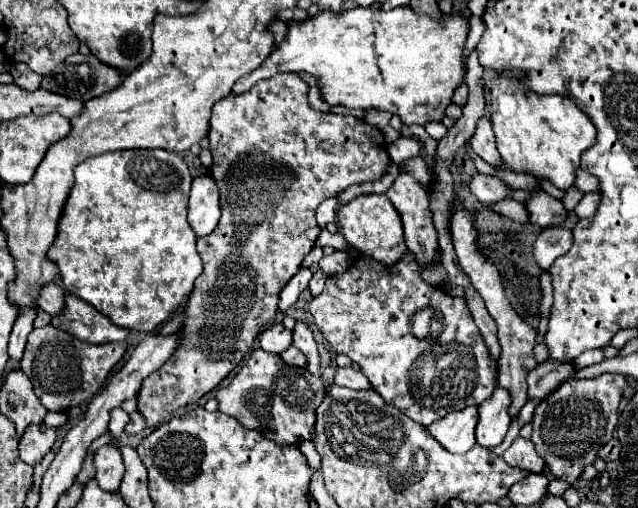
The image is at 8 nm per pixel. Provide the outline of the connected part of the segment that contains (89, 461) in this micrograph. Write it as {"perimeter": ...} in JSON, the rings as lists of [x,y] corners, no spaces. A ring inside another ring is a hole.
{"perimeter":[[[90,453],[86,456],[83,466],[82,466],[82,470],[80,471],[80,473],[78,474],[75,483],[85,483],[88,480],[92,479],[95,477],[95,466],[94,466],[94,453]]]}

